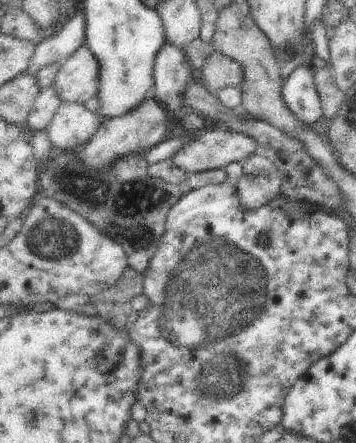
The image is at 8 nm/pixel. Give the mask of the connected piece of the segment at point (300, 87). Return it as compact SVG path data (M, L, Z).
M306 64L289 76L284 88L287 104L308 125L319 124L326 116L315 77L316 71Z

